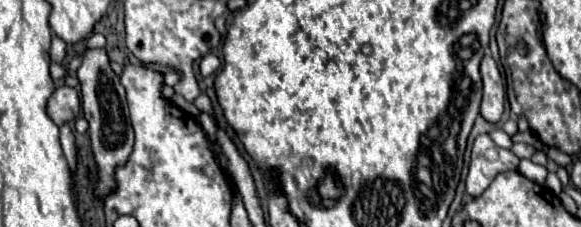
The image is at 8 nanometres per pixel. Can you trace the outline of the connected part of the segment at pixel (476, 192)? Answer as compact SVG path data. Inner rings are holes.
M481 134L475 138L471 162L469 162L469 174L467 174L467 192L471 196L481 196L485 188L489 188L491 180L499 172L517 170L519 158L511 150L499 148L489 134Z

